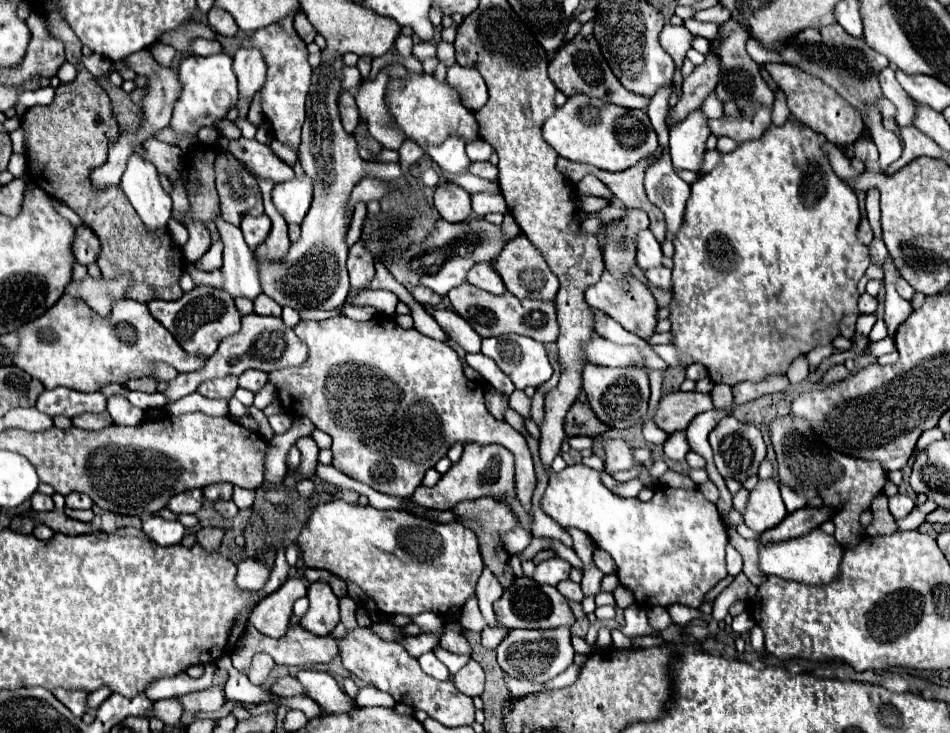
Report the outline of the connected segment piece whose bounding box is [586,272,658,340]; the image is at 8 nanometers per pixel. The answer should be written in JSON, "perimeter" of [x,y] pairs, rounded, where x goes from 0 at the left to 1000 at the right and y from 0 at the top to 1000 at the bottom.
{"perimeter":[[[636,371],[634,379],[632,379],[632,385],[625,387],[625,390],[621,390],[621,393],[617,396],[617,412],[619,412],[623,420],[634,423],[634,426],[640,428],[642,434],[646,434],[646,437],[648,437],[651,442],[655,442],[661,453],[667,453],[669,458],[674,458],[674,461],[680,464],[680,461],[684,461],[684,458],[688,456],[688,450],[691,450],[691,442],[693,442],[693,437],[691,437],[693,417],[691,417],[691,409],[688,409],[686,398],[684,398],[674,382],[665,379],[665,382],[661,382],[661,387],[665,387],[665,398],[659,404],[657,396],[653,393],[653,387],[648,385],[648,379],[642,377],[640,371]]]}

